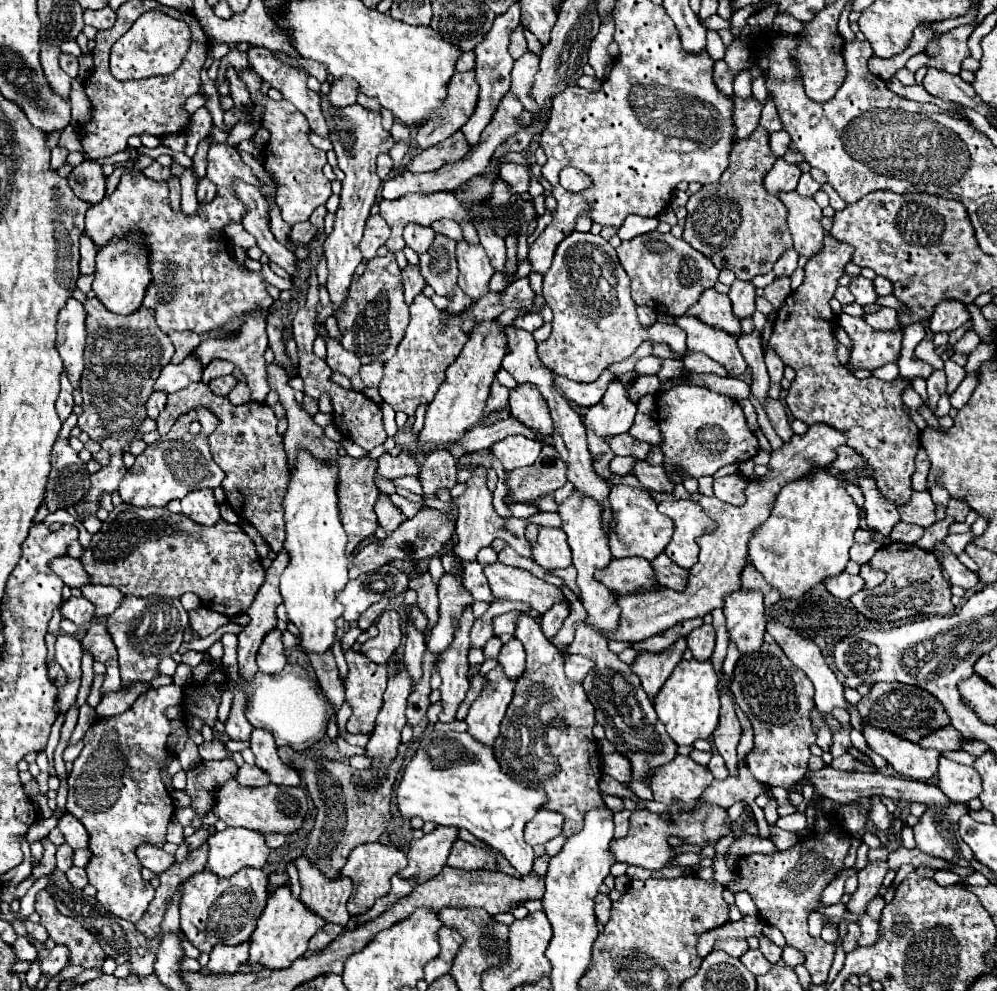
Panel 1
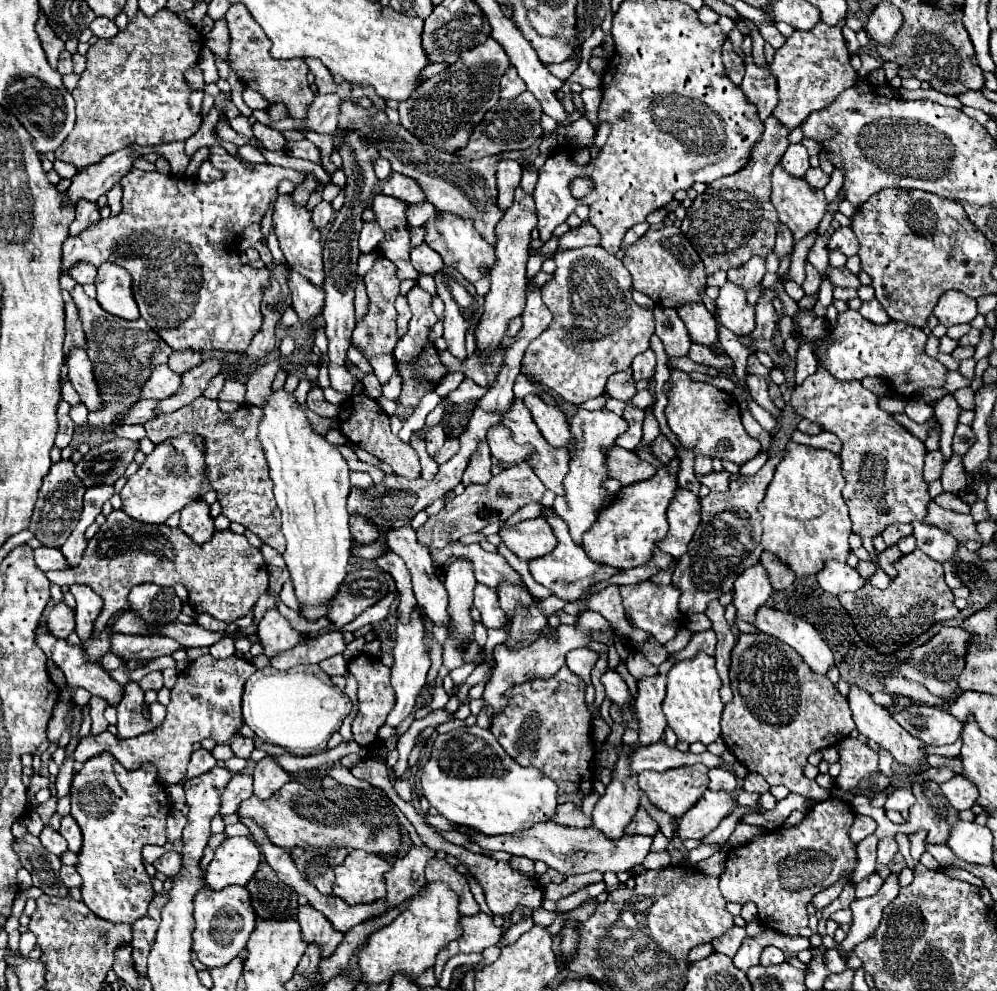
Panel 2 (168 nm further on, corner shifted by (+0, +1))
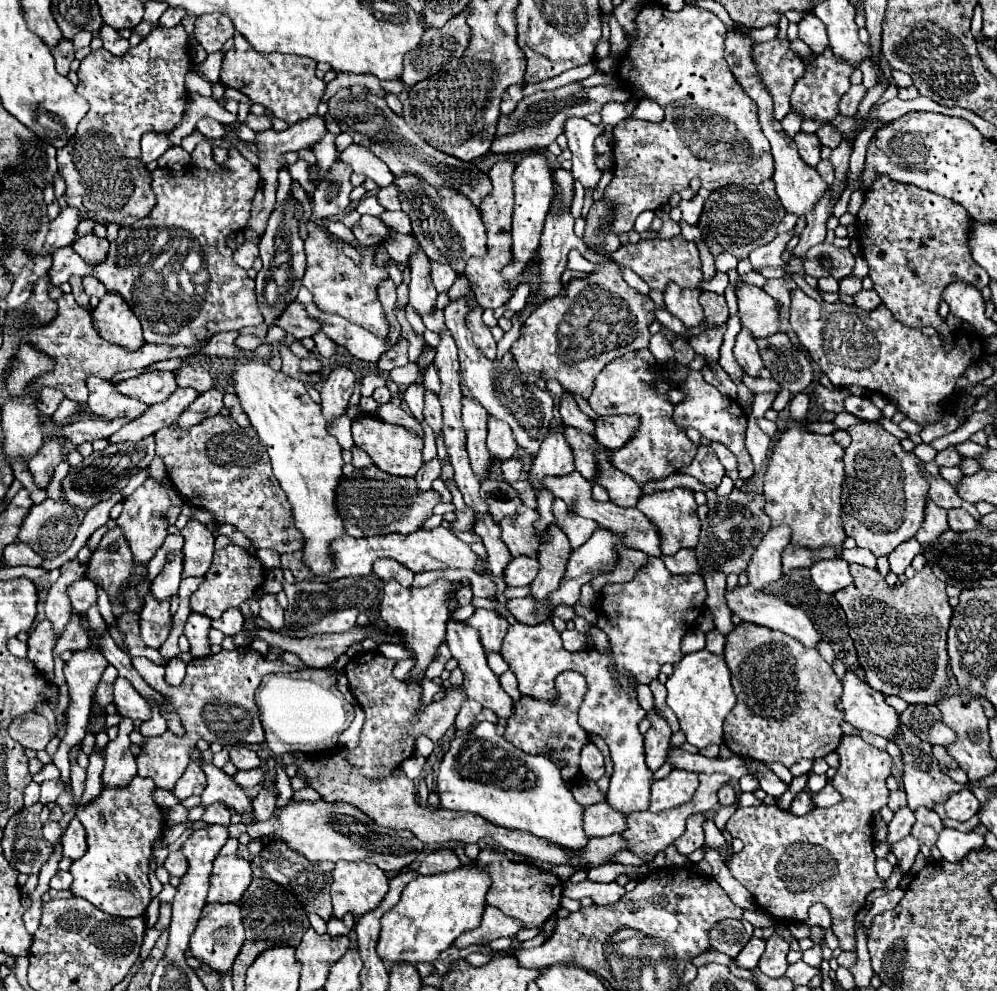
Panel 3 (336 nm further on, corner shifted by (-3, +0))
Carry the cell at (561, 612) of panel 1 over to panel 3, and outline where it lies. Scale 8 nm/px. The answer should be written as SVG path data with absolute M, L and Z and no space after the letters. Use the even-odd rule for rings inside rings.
M513 557L513 561L507 565L507 579L505 583L509 587L519 587L519 585L529 585L535 575L539 573L539 559L533 557Z

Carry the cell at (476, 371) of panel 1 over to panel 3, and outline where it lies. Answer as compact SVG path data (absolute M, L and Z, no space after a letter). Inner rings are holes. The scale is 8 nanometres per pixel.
M527 155L525 159L521 159L521 163L517 165L515 173L513 173L513 183L515 183L515 209L513 209L513 245L511 245L511 253L513 259L509 265L503 267L501 275L507 281L507 289L511 293L515 293L517 289L517 279L521 277L523 269L527 267L527 263L533 259L533 255L537 253L539 247L539 235L543 231L543 223L549 211L549 203L553 197L553 179L551 179L551 169L547 167L545 157L541 155Z

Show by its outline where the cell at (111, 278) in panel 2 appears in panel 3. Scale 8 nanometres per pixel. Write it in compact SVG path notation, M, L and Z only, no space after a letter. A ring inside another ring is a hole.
M109 291L99 299L99 305L93 309L93 327L99 329L99 335L109 339L109 343L125 349L139 349L145 345L139 319L115 291Z

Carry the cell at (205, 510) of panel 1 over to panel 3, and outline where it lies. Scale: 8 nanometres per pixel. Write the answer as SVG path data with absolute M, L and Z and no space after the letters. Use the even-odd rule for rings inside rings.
M191 519L181 529L181 535L185 537L185 545L183 545L185 563L183 563L181 579L205 575L213 557L213 541L215 541L213 533L207 529L207 525Z

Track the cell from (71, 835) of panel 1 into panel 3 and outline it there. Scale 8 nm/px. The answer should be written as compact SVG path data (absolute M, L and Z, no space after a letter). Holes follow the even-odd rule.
M77 817L71 819L67 831L63 833L61 843L63 843L63 855L65 855L65 857L69 857L69 859L73 859L73 861L79 859L79 857L83 857L83 853L85 853L85 849L87 849L85 829L83 829L83 825L81 825L81 821L79 821Z

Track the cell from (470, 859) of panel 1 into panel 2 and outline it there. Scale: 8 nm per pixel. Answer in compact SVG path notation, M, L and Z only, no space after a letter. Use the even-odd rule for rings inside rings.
M420 824L416 826L416 832L420 836L420 840L432 848L432 850L444 850L448 852L450 856L456 856L458 860L464 862L464 866L470 870L470 874L484 886L484 892L486 892L486 902L488 902L488 908L494 916L502 916L502 918L510 918L510 914L518 908L518 906L526 906L530 910L536 910L536 908L542 908L542 900L544 900L544 894L542 894L542 886L538 882L538 878L530 878L530 876L524 876L520 872L514 872L510 868L508 862L500 862L500 860L494 860L492 856L484 856L484 854L472 854L468 852L464 846L456 846L448 840L444 840L438 832L432 832L426 824Z

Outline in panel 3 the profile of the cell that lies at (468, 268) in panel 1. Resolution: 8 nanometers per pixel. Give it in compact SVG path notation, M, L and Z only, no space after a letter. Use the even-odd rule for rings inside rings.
M409 175L397 177L395 185L403 191L403 211L411 217L413 235L419 239L423 251L433 261L445 261L453 267L455 273L463 273L471 257L487 255L485 225L481 213L465 195L455 195L453 191L435 191L431 185L413 179Z

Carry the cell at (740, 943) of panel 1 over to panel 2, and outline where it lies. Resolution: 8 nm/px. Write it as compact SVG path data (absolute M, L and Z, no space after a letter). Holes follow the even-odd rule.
M732 926L728 932L724 932L724 934L716 936L716 938L712 940L712 946L714 946L714 950L716 950L716 952L726 954L726 956L730 956L730 958L732 958L732 956L738 952L738 948L740 948L740 944L742 944L744 936L746 936L746 930L744 930L744 928Z

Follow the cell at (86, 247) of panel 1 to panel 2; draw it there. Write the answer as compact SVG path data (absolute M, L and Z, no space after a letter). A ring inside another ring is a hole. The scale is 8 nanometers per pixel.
M78 262L76 266L72 266L72 270L68 272L78 284L90 284L96 280L96 270L92 264L88 262Z

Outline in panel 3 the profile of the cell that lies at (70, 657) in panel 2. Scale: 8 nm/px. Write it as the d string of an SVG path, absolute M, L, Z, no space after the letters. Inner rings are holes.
M117 677L113 683L113 705L117 707L117 713L123 717L131 717L133 721L147 721L151 717L147 701L127 683L127 679Z

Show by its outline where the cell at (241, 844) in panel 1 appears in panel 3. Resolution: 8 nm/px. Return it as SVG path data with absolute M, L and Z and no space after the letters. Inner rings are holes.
M219 855L213 861L209 903L237 903L253 879L253 863L235 855Z

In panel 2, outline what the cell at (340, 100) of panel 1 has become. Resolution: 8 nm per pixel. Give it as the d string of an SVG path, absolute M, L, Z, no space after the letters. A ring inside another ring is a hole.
M326 94L316 96L312 106L308 108L306 124L300 128L302 132L318 132L318 134L334 134L338 126L338 106L340 96L338 94Z

